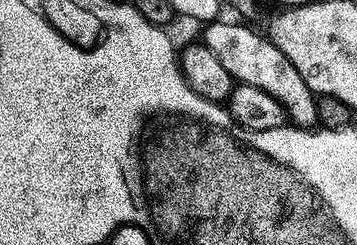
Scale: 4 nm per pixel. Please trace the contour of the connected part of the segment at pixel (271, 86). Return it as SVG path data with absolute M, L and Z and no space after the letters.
M213 23L203 38L203 44L215 53L219 62L233 77L234 82L251 87L257 87L273 96L284 106L290 122L298 128L314 128L318 122L319 111L316 94L310 91L299 71L292 66L287 55L275 47L268 36L259 35L245 25L221 25Z

